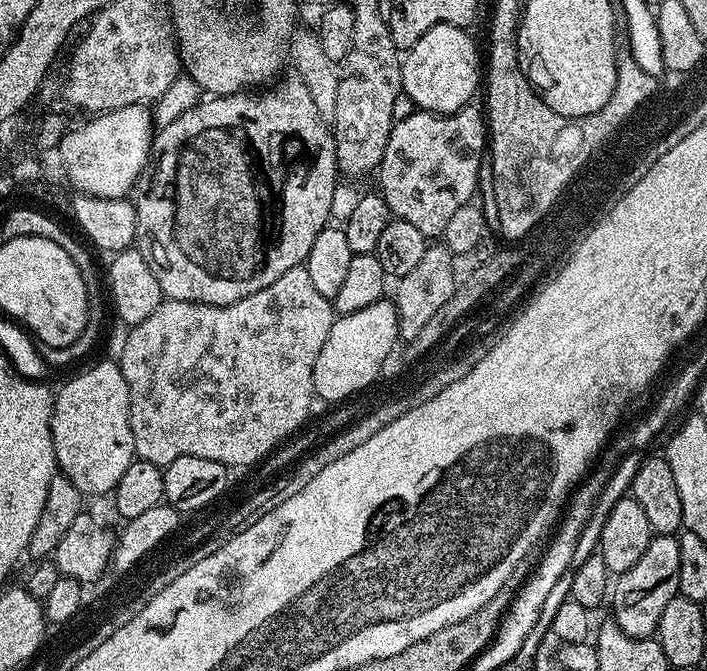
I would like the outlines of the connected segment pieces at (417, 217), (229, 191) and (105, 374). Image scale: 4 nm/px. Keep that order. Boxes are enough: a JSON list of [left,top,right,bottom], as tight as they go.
[[379,106,486,238],[135,78,338,304],[52,360,137,497]]

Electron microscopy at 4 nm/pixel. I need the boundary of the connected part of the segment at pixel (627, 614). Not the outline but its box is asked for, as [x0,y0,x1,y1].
[610,535,678,640]

